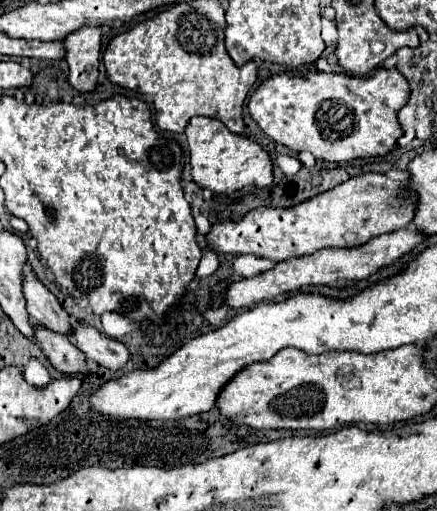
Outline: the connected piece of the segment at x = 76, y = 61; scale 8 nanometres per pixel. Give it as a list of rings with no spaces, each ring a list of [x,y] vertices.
[[[77,29],[63,39],[63,47],[67,47],[65,61],[69,65],[69,83],[77,91],[93,91],[99,75],[97,69],[101,51],[101,29]]]

